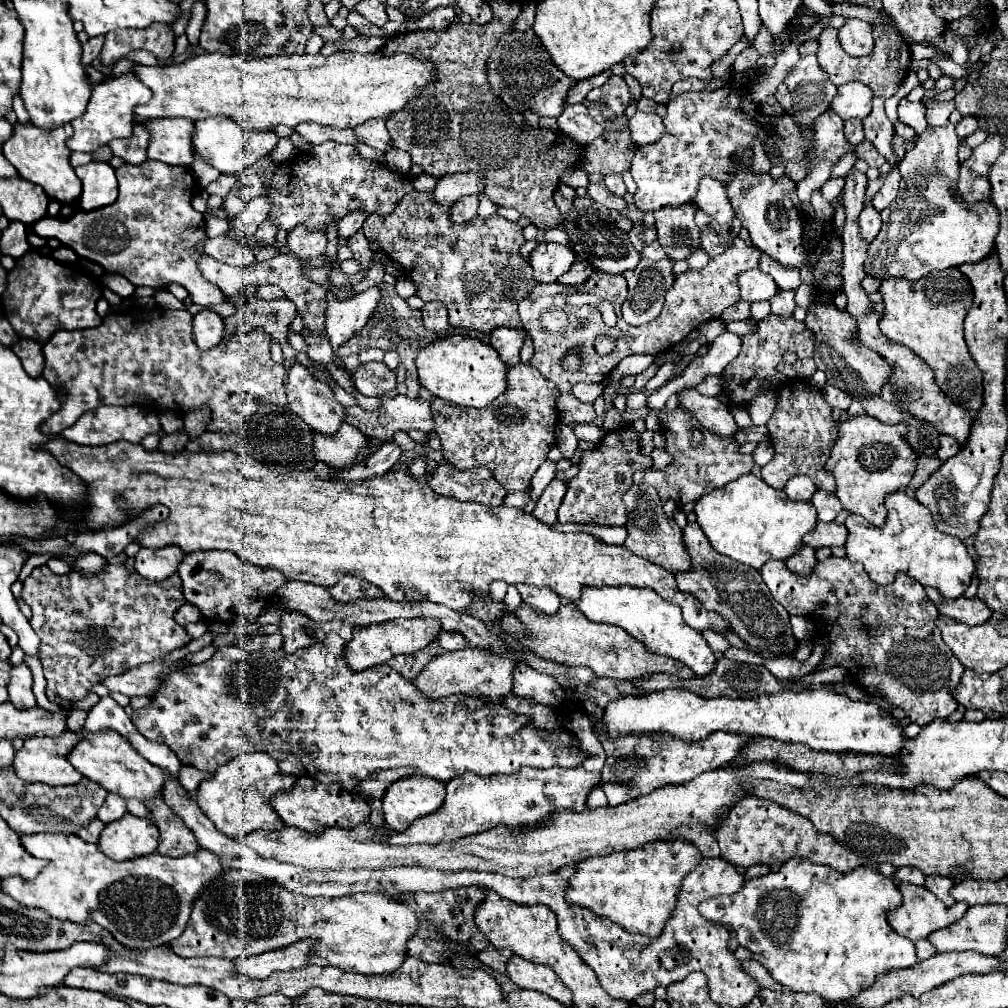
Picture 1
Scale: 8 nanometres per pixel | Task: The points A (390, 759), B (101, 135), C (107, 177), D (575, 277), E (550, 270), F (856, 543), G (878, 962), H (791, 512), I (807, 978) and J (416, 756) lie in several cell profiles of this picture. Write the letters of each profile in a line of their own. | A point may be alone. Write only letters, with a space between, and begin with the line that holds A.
A J
B
C
D
E
F
G I
H

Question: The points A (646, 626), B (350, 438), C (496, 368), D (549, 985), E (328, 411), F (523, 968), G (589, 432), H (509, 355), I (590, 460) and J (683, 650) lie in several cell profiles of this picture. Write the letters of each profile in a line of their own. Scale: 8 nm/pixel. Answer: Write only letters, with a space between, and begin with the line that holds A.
A J
B
C
D F
E
G
H
I

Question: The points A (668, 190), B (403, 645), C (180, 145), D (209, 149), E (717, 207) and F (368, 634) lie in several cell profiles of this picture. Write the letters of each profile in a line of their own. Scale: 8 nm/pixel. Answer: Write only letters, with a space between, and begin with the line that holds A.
A
B F
C
D
E

